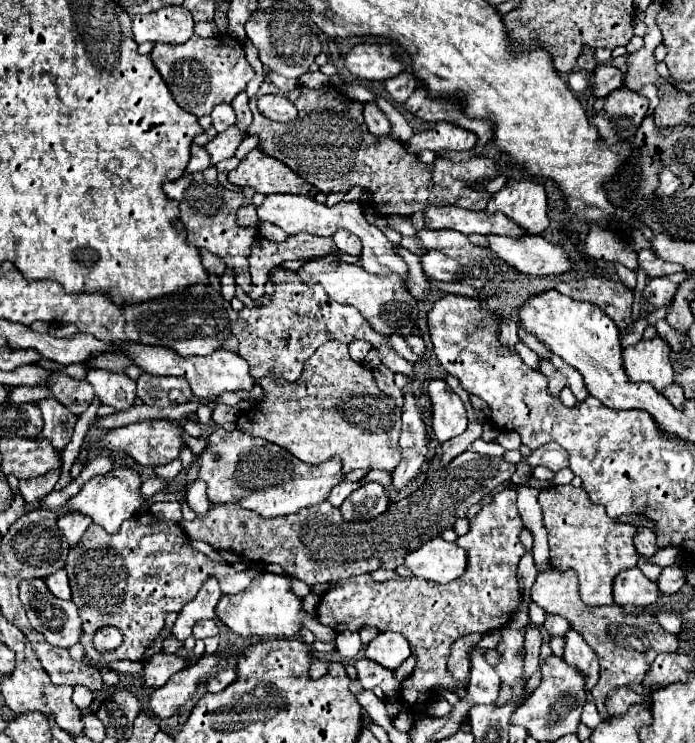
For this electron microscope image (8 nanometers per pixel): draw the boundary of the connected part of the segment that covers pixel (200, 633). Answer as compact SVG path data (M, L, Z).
M199 621L199 623L195 623L195 627L193 627L193 637L195 639L205 639L205 637L213 637L213 635L217 635L219 633L219 627L215 625L215 621Z

